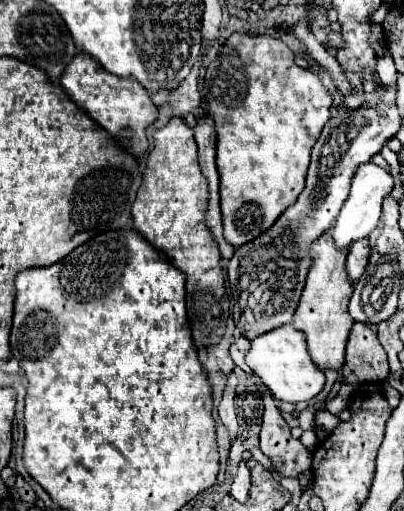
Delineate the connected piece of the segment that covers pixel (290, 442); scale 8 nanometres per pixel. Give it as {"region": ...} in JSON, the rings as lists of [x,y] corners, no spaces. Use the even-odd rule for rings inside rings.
{"region":[[[262,390],[264,396],[264,418],[262,418],[262,430],[260,430],[260,450],[270,458],[274,472],[278,472],[284,478],[298,478],[302,472],[308,472],[312,466],[312,452],[302,446],[300,440],[292,438],[290,426],[280,416],[280,410],[276,408],[274,400],[268,392]]]}

